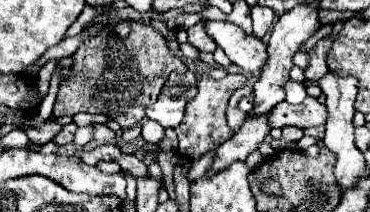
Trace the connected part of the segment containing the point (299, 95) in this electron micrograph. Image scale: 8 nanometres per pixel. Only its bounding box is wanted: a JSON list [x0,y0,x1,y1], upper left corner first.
[285,82,307,104]

